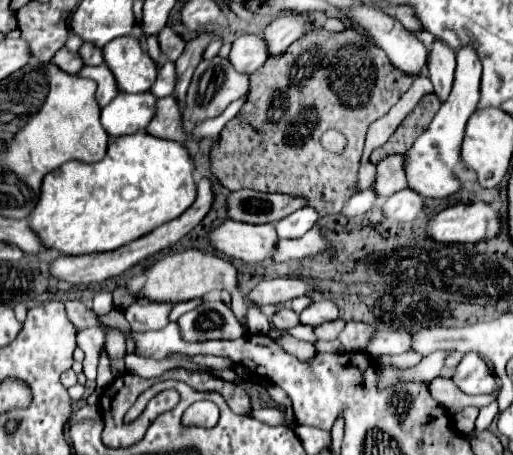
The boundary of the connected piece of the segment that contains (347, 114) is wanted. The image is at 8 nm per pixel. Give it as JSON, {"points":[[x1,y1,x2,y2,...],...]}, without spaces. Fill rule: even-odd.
{"points":[[314,30,292,42,284,54,268,58,266,64,250,76,248,100,244,102,238,116,224,126,222,134,212,144,212,176,228,190,252,188,258,192,304,196,306,206,314,208,320,218,338,214,344,202,356,192,358,166,368,126,398,102,406,88,410,88,412,80,414,76,394,70,388,56,376,44,368,42,366,36,354,30],[328,128,338,128,348,138,348,148,342,156,330,154,320,146,320,136]]}

